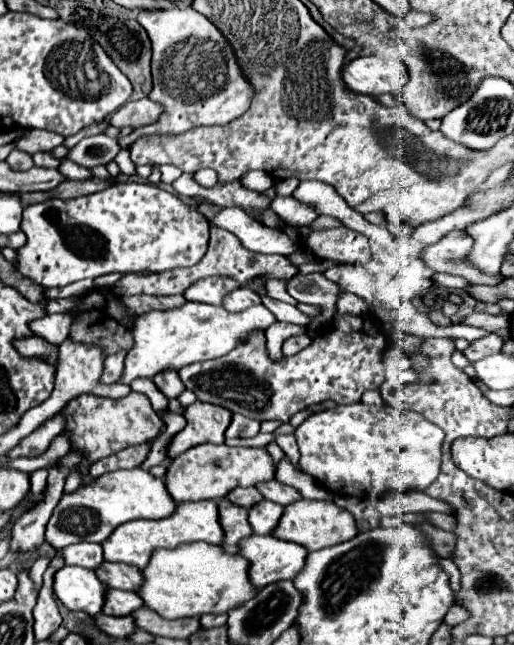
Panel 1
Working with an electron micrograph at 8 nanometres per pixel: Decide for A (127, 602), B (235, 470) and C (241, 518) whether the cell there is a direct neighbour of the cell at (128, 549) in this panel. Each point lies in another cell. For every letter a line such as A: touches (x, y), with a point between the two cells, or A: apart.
A: apart
B: touches (197, 500)
C: touches (219, 522)

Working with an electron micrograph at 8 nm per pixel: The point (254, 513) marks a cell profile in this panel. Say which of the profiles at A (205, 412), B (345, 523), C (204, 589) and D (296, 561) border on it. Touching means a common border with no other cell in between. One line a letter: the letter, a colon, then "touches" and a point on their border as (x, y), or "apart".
A: apart
B: touches (278, 521)
C: apart
D: touches (261, 534)

